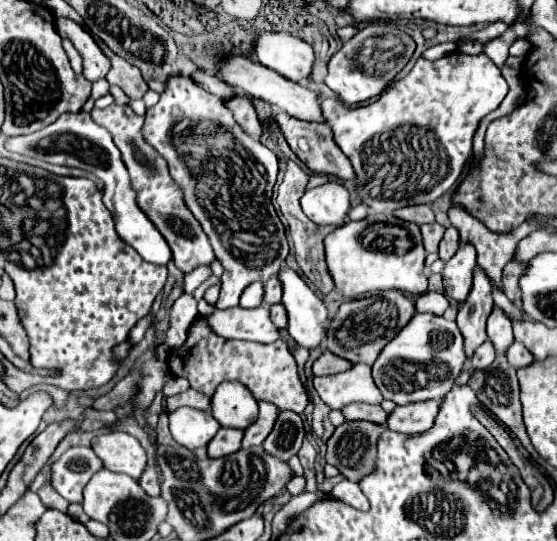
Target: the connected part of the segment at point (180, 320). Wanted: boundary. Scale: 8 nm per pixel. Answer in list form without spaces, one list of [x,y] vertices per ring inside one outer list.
[[[182,294],[171,308],[170,328],[166,344],[169,348],[180,348],[187,339],[188,326],[198,316],[196,300],[192,294]]]

